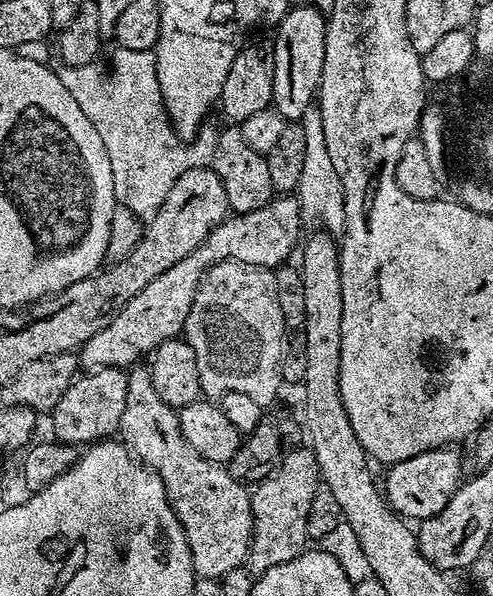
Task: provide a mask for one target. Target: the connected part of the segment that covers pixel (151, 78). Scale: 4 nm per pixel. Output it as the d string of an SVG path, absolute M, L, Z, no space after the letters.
M113 47L108 72L100 62L83 64L77 68L59 69L62 86L74 94L74 102L82 106L82 114L90 118L110 158L110 174L114 178L117 205L132 211L141 222L158 214L170 186L186 174L186 170L199 168L214 154L217 129L205 127L201 142L185 142L172 129L172 121L164 108L162 90L158 86L155 51L126 50Z

